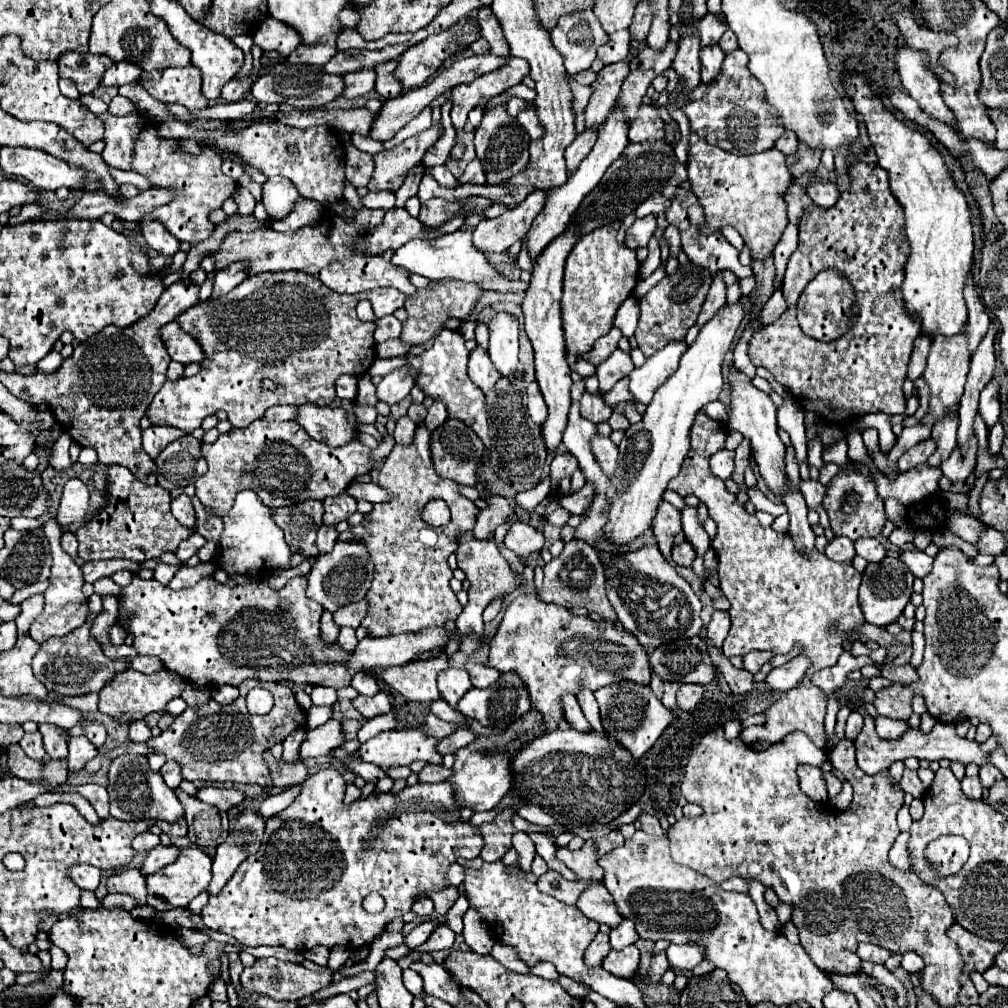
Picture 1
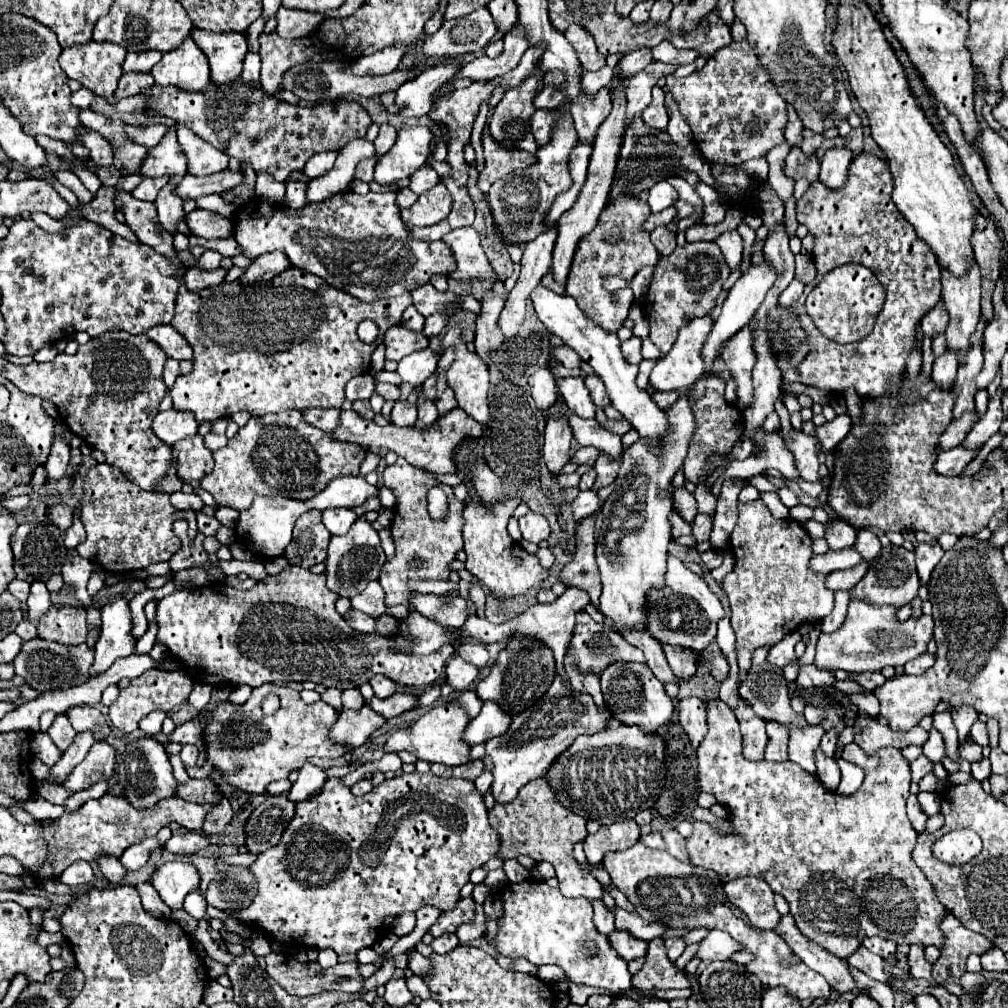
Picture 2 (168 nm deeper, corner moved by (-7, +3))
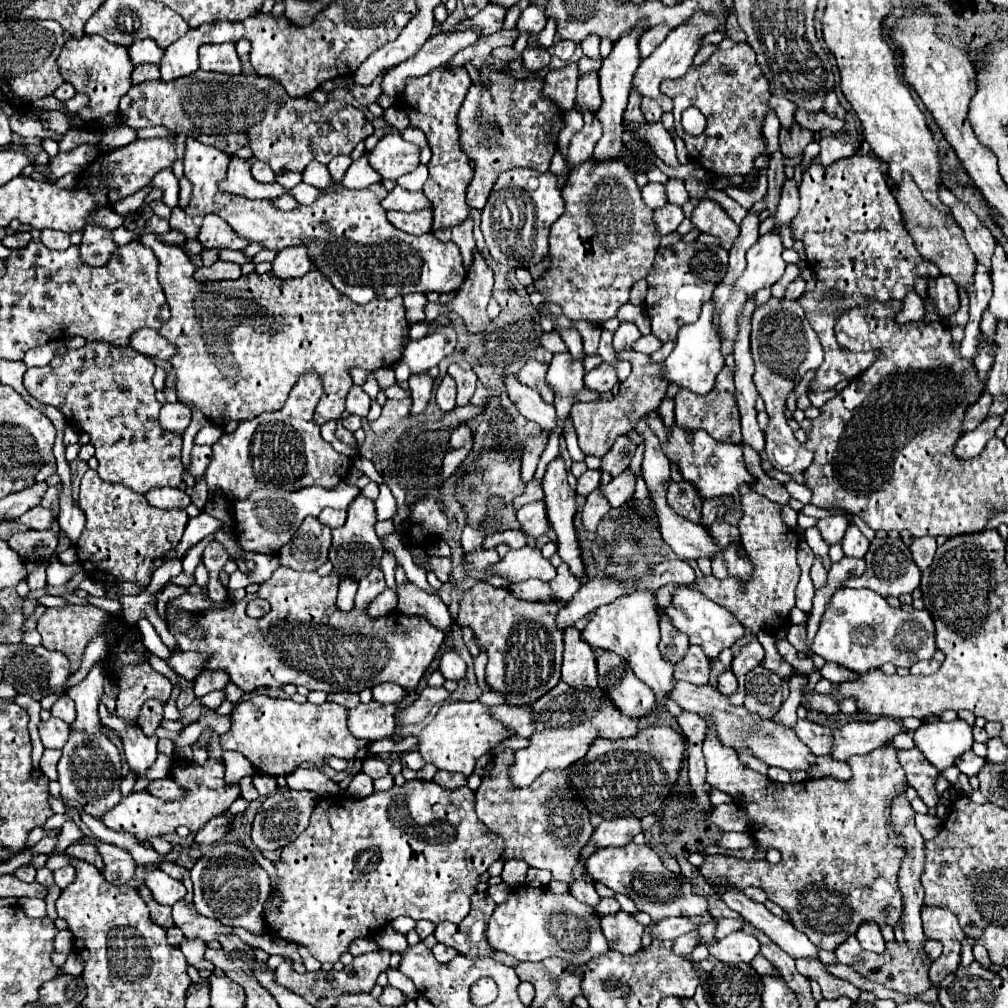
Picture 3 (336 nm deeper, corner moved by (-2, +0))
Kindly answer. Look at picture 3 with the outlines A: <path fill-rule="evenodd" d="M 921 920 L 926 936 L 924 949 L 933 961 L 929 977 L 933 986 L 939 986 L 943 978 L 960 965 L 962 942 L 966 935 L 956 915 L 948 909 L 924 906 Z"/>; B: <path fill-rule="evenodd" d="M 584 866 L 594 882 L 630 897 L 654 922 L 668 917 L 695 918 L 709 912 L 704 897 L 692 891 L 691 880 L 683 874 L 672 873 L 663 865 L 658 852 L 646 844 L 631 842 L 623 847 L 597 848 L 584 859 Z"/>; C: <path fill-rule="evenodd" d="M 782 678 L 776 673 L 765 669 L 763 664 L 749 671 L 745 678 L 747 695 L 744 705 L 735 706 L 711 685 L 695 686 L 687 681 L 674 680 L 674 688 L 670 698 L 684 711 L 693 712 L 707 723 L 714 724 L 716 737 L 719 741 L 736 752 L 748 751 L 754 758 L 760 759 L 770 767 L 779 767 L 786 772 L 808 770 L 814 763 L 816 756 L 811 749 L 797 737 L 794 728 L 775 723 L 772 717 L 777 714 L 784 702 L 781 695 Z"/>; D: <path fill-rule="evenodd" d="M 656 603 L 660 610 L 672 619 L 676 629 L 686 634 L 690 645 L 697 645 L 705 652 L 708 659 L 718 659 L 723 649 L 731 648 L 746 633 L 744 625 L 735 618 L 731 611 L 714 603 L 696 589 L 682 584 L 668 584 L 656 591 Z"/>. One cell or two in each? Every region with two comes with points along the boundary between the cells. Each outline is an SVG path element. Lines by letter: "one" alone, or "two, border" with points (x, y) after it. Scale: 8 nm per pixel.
A: two, border (926, 938), (934, 938), (942, 945), (941, 953), (933, 961)
B: one
C: two, border (744, 705), (756, 715), (771, 718)
D: two, border (682, 587), (673, 594), (668, 605), (661, 609)

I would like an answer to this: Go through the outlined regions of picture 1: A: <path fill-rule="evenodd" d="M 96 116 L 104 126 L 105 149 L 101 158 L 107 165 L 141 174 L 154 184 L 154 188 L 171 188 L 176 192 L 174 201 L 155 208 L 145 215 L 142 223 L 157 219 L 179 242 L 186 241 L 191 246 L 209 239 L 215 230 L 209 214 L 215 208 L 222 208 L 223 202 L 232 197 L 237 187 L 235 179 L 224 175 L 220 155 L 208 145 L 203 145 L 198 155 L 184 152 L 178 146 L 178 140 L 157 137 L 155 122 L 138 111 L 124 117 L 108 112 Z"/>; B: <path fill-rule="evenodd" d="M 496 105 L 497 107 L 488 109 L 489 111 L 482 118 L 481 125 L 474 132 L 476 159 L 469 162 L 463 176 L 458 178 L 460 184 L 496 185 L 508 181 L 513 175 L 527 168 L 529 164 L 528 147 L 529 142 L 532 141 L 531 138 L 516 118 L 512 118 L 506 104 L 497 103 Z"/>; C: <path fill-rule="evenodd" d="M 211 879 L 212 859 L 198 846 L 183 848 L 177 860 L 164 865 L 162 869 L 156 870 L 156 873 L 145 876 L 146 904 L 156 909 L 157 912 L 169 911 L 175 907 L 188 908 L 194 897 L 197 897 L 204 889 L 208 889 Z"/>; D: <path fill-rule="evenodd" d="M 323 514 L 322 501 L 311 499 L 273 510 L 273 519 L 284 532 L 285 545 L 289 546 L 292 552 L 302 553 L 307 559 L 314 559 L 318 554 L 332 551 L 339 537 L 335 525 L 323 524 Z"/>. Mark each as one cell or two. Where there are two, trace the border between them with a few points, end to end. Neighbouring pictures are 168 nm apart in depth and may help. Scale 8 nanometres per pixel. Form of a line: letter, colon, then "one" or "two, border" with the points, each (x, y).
A: one
B: two, border (476, 158), (481, 161), (487, 183)
C: one
D: two, border (323, 525), (316, 530), (315, 541), (319, 553)

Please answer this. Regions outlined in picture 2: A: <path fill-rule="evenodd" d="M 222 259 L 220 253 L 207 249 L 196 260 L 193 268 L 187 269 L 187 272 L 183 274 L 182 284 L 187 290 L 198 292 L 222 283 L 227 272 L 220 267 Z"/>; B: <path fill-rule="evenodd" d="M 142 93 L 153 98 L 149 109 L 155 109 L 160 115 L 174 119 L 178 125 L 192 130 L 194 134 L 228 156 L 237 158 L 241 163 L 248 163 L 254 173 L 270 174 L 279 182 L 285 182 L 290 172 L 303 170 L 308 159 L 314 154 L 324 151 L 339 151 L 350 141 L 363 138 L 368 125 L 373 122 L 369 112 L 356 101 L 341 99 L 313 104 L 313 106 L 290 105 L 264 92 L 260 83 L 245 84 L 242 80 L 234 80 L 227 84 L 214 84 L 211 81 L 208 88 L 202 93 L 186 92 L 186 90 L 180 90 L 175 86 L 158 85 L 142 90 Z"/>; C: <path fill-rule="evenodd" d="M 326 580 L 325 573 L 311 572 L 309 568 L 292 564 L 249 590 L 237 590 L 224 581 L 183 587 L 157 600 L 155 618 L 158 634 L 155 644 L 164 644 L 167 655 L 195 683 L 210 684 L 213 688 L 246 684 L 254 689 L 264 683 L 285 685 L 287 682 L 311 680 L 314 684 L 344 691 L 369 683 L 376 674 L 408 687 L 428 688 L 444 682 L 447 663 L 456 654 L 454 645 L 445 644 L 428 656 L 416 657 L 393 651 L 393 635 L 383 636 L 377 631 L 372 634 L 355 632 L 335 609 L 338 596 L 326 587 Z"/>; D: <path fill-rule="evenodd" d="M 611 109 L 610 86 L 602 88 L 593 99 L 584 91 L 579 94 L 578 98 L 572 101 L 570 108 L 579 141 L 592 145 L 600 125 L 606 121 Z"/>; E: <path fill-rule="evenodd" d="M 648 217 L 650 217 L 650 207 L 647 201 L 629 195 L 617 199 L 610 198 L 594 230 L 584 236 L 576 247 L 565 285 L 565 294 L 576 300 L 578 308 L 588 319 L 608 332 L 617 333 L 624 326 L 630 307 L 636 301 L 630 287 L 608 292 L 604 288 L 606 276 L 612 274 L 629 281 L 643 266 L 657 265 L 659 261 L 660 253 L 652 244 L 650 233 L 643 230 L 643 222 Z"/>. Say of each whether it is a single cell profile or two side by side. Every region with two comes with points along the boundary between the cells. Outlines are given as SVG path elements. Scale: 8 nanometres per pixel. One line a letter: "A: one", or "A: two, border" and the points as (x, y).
A: two, border (219, 267), (209, 270), (192, 268)
B: one
C: one
D: one
E: one

